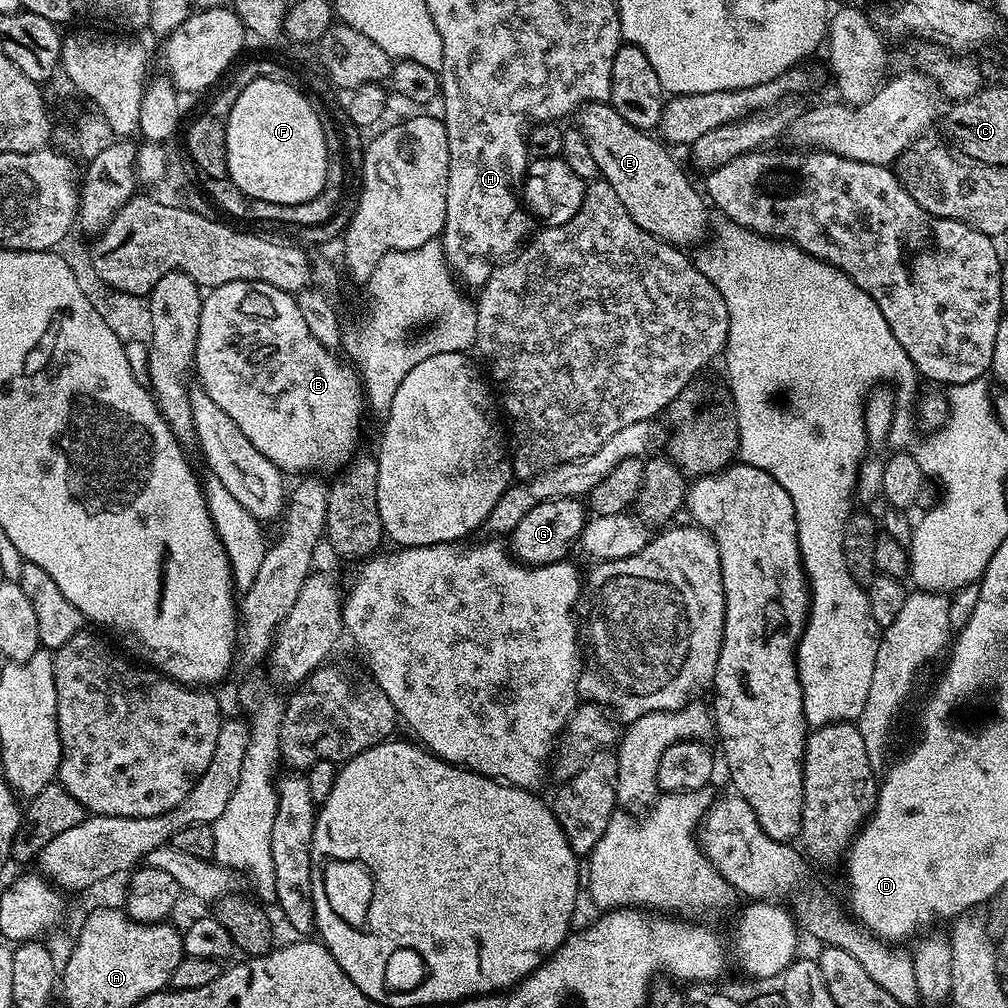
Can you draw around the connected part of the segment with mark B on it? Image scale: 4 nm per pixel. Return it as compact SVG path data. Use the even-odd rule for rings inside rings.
M257 280L226 282L222 286L211 289L204 296L202 314L198 322L195 379L200 379L197 380L199 387L204 388L206 394L210 394L210 398L214 398L214 403L222 406L222 410L226 410L226 414L230 414L230 418L234 418L234 422L238 422L242 434L246 434L246 438L250 438L250 442L254 442L254 446L258 446L258 450L262 450L262 454L266 454L266 458L270 458L270 462L274 462L274 466L278 466L280 471L285 474L291 474L291 472L312 474L320 470L316 468L340 470L352 460L357 451L356 443L360 440L360 415L366 412L366 397L357 369L351 363L343 364L336 355L337 353L333 349L322 346L322 342L318 342L318 338L314 338L314 334L310 334L306 321L302 319L302 310L298 310L296 305L295 295L278 290L278 286L270 286L266 282Z

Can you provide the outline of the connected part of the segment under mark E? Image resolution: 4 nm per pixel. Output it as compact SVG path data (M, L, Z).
M607 102L585 104L579 109L579 116L579 130L588 140L600 176L618 194L626 214L634 218L639 228L681 250L687 249L687 244L699 245L709 235L709 205L701 189L699 192L688 181L687 174L672 157L673 149L663 139L655 140L651 131L630 126Z

